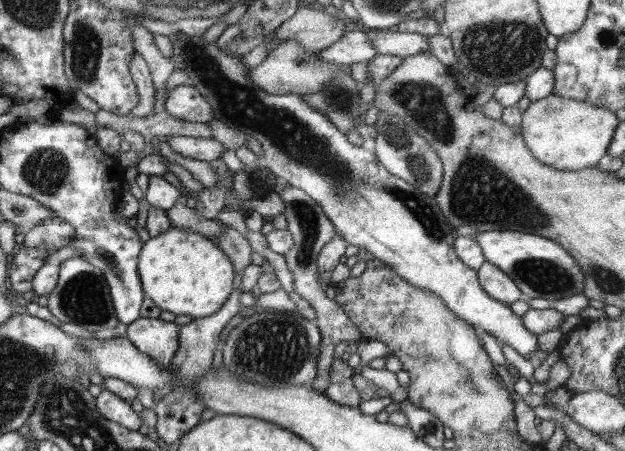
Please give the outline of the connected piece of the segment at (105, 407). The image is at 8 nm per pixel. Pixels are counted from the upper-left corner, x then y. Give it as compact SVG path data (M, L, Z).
M103 389L96 397L96 407L100 414L115 423L123 424L130 430L137 431L141 427L139 415L131 409L127 400L117 397L117 394Z

